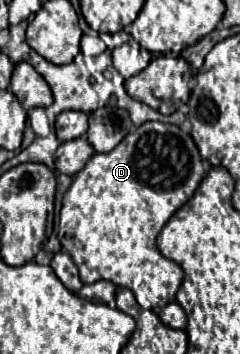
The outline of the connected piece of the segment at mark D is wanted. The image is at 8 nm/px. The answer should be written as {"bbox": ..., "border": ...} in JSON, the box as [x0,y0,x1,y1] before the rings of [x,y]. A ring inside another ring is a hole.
{"bbox":[59,122,205,312],"border":[[[145,122],[145,126],[139,126],[135,132],[127,134],[109,154],[93,154],[87,166],[75,176],[71,188],[65,192],[59,214],[61,246],[77,264],[83,284],[107,280],[115,286],[129,288],[139,306],[145,310],[157,312],[173,302],[175,292],[183,282],[183,270],[157,250],[155,238],[167,220],[193,196],[203,176],[205,170],[193,138],[181,132],[175,124]]]}

